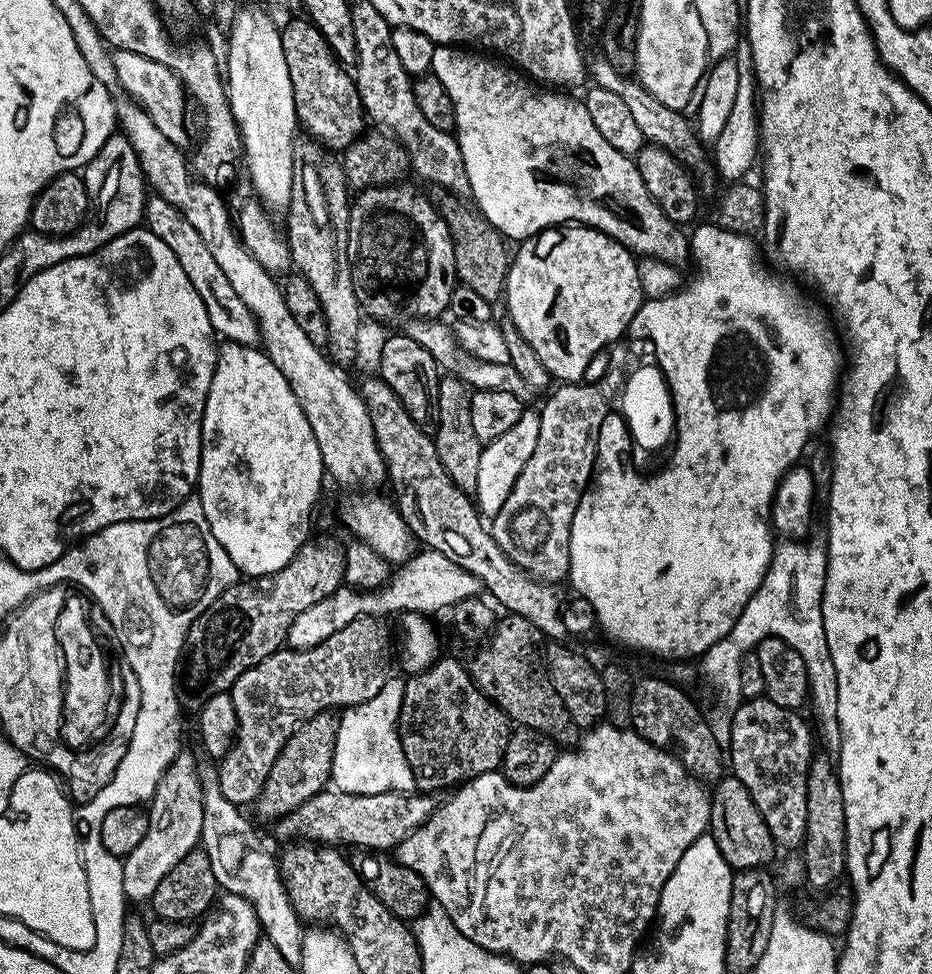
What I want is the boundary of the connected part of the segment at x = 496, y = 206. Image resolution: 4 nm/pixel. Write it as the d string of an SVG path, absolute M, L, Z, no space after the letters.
M437 46L434 50L431 75L436 76L438 82L446 86L446 94L450 94L456 119L454 135L462 150L468 191L478 211L509 241L523 242L546 228L571 222L605 232L637 257L653 256L677 266L687 265L690 240L685 229L666 218L654 198L650 198L650 190L646 190L635 159L614 150L614 146L598 134L598 126L594 126L594 118L590 118L583 99L576 97L575 100L564 90L543 92L535 88L540 86L530 82L523 71L512 68L460 46Z

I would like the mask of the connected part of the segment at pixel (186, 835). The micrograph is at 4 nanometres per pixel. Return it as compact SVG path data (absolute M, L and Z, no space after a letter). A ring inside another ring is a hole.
M187 750L177 754L172 765L164 771L146 811L148 814L146 838L142 838L142 842L138 842L137 848L130 850L130 854L123 857L124 894L132 902L135 900L151 901L154 890L158 890L158 882L162 882L162 878L166 878L166 874L170 874L170 870L174 870L174 866L178 866L178 862L182 862L182 858L186 858L186 854L190 854L192 849L200 844L200 835L202 834L200 768L198 763L196 764L195 758Z

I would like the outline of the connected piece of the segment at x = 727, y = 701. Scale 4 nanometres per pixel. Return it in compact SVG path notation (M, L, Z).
M784 540L781 541L774 549L772 554L771 565L767 570L767 574L763 578L763 582L759 584L758 590L755 591L755 594L751 596L750 602L742 610L742 614L739 615L738 622L731 627L727 635L723 636L714 646L710 646L707 652L703 653L702 661L704 660L704 676L706 679L712 683L712 696L716 699L716 705L712 708L712 713L709 711L707 713L706 719L709 724L712 726L712 733L714 738L721 742L727 742L730 738L730 730L732 729L732 715L736 713L738 705L743 703L743 696L741 694L741 662L745 655L749 655L760 642L764 641L766 637L778 637L779 640L786 642L791 646L792 649L798 650L798 654L802 656L802 660L806 662L808 667L808 678L810 681L810 708L813 708L816 714L816 724L814 720L814 732L817 737L820 736L824 739L824 744L829 748L827 751L832 754L839 753L840 751L840 723L838 722L838 674L834 670L834 662L832 661L832 655L828 649L828 643L826 642L826 632L824 619L822 618L822 606L821 600L824 597L825 592L825 578L826 570L828 569L828 554L825 550L825 547L820 543L820 545L812 542L810 544L804 544L808 542L803 542L800 540Z

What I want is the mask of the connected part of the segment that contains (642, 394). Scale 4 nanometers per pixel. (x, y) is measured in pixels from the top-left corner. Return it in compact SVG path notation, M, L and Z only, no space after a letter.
M658 366L652 368L636 368L624 377L624 383L618 393L620 399L619 411L627 422L628 433L632 439L631 448L634 450L634 458L632 460L650 460L650 458L662 458L664 462L670 464L676 444L674 444L674 416L676 411L672 412L672 420L670 420L670 402L673 399L674 389L671 387L666 372Z

